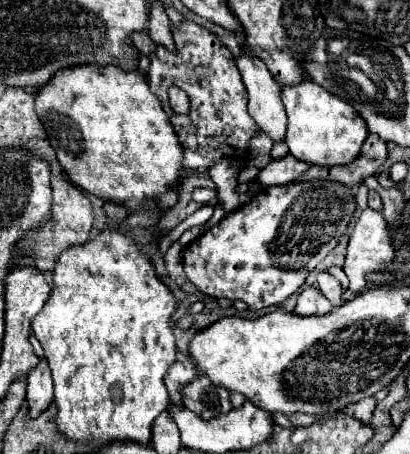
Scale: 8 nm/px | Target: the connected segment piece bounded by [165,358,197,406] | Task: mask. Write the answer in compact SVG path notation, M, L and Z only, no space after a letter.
M181 358L175 364L171 364L171 368L167 370L167 376L165 376L165 384L167 384L173 404L183 406L179 402L179 388L183 388L183 384L191 382L195 376L197 376L197 370L189 358Z

